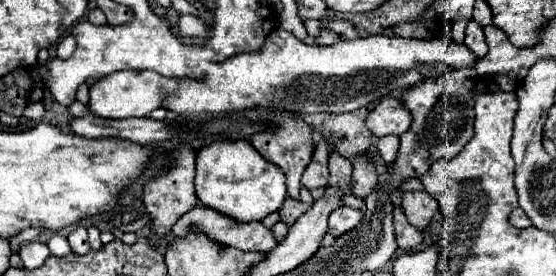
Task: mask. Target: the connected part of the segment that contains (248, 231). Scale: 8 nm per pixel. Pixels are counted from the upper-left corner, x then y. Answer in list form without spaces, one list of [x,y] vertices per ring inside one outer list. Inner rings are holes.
[[[195,206],[185,216],[181,216],[181,220],[177,220],[173,226],[173,236],[183,238],[193,230],[203,232],[209,240],[221,246],[239,250],[255,250],[267,254],[277,246],[273,232],[267,230],[261,222],[237,224],[237,220],[229,220],[205,206]]]

